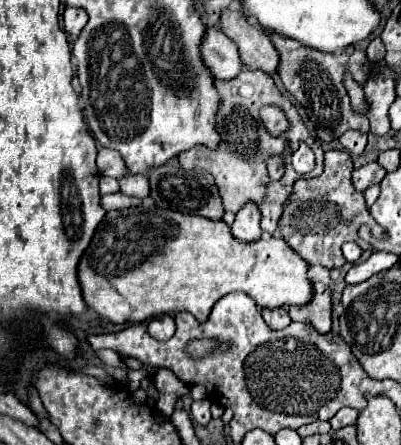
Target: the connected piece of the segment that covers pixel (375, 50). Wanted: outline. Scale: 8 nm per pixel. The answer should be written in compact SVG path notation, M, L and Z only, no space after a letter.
M379 36L371 40L371 44L369 44L369 48L367 48L367 56L369 56L371 62L385 58L385 46L383 46L383 42L381 42Z

